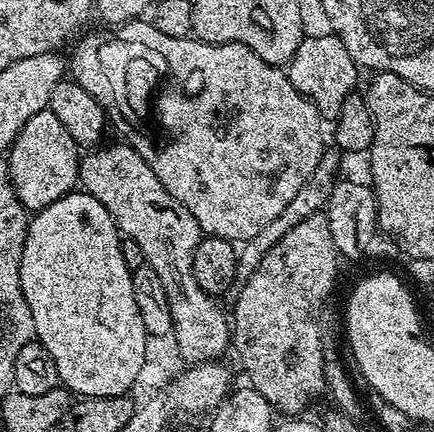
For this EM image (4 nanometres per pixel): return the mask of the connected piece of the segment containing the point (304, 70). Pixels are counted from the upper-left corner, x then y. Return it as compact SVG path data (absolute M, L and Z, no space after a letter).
M334 34L327 36L304 35L303 41L297 46L293 58L285 66L289 82L319 112L324 121L334 122L341 114L341 106L345 106L345 98L356 91L355 83L359 80L361 69L345 50L345 42Z

